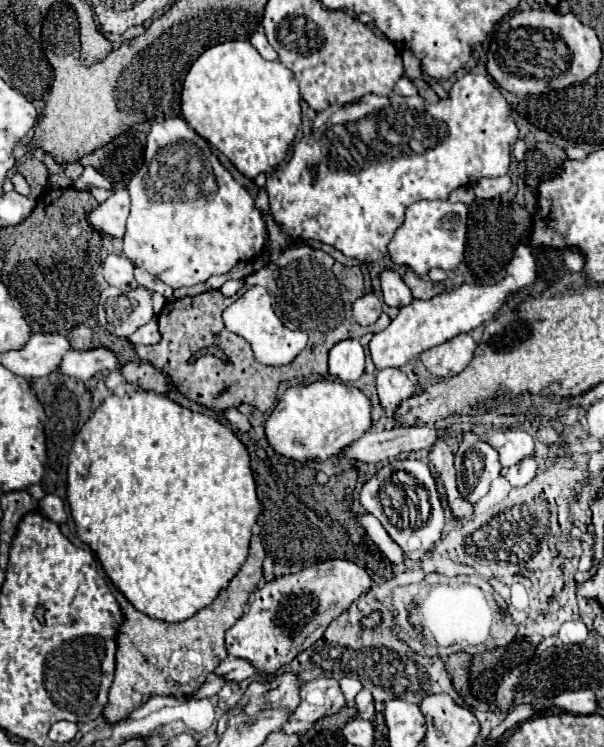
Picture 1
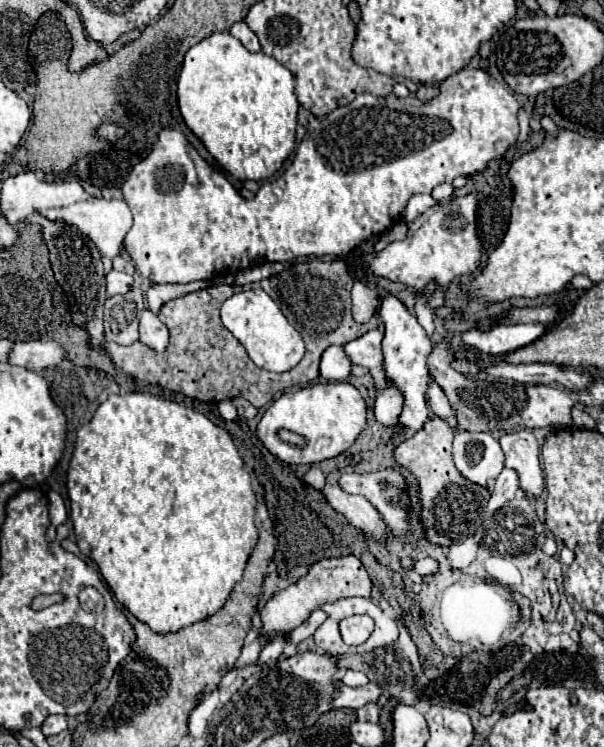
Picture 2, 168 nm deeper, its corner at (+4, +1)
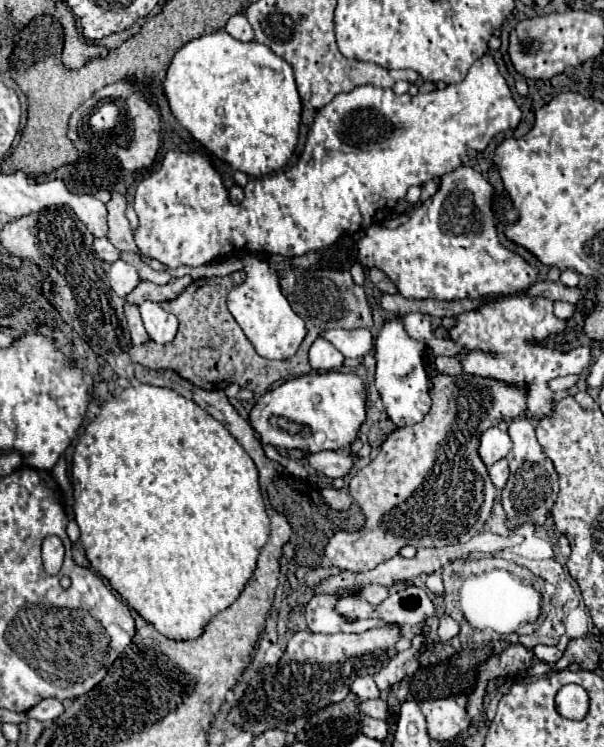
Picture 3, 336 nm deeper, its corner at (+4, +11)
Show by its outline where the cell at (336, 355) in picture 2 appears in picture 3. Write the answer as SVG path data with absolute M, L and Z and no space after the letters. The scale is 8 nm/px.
M318 337L312 343L308 359L310 359L310 365L314 371L332 371L332 369L342 367L342 363L344 363L342 353L322 337Z

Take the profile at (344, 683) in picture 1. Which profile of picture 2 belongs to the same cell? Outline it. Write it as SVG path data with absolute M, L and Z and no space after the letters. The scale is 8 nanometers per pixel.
M346 671L346 675L344 675L342 681L344 681L348 687L360 687L360 685L366 685L366 683L368 683L366 675L362 675L362 673L358 673L358 671Z

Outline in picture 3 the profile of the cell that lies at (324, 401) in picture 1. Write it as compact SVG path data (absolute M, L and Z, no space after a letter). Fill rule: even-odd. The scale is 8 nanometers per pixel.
M312 371L308 375L284 381L272 391L266 391L250 411L250 425L260 435L260 441L264 445L272 445L276 449L302 449L310 453L318 453L324 449L338 451L348 449L354 443L358 429L366 419L364 403L366 389L360 377L356 377L354 373ZM278 417L290 423L298 423L300 431L288 433L274 421Z

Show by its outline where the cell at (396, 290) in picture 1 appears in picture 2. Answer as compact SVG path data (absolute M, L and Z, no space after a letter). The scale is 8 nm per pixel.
M386 293L382 297L382 305L380 305L380 319L384 321L384 341L382 341L382 349L384 349L384 367L386 367L386 377L390 381L394 381L398 385L398 389L404 393L404 409L400 413L400 423L408 429L422 429L422 425L428 421L428 407L426 407L426 389L430 383L430 375L428 375L428 367L426 367L426 357L432 351L432 341L426 335L424 327L418 323L416 315L412 315L406 305Z

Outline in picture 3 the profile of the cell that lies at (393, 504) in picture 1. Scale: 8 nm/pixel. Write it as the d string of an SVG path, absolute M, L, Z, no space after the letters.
M320 451L320 453L306 453L304 455L306 461L310 463L310 467L314 467L316 471L322 471L324 475L336 479L336 477L344 477L352 463L354 457L344 457L338 451Z

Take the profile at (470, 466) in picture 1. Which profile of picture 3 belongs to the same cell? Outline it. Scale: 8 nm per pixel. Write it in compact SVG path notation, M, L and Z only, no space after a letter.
M490 427L486 433L482 433L480 437L480 457L482 461L490 467L496 461L504 459L508 455L508 451L512 449L512 441L510 435L498 427Z

